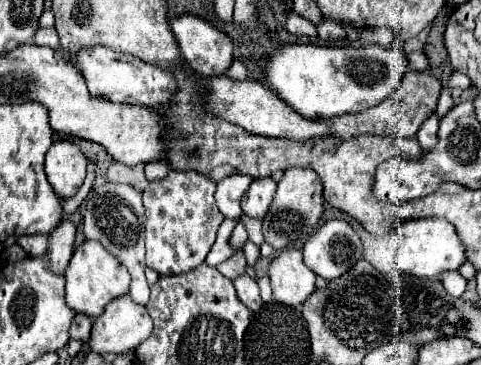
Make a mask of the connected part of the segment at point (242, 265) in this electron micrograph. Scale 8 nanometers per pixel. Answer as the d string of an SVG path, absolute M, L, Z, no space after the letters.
M233 253L227 261L223 261L219 267L219 273L221 275L225 275L227 279L237 279L239 275L243 275L245 273L245 269L247 269L247 263L245 263L245 257L243 257L243 253Z

